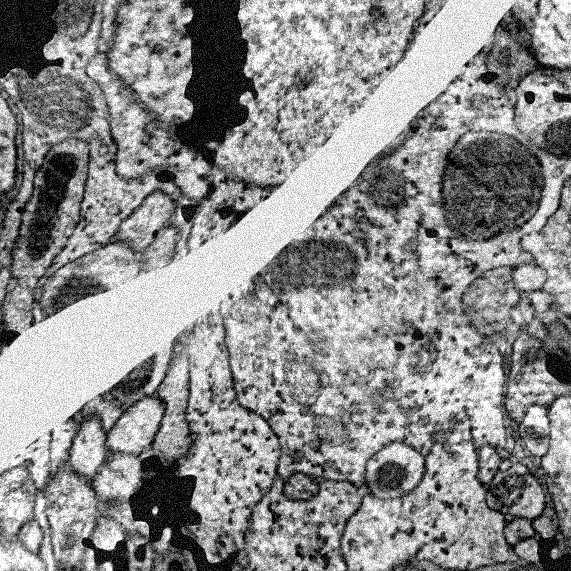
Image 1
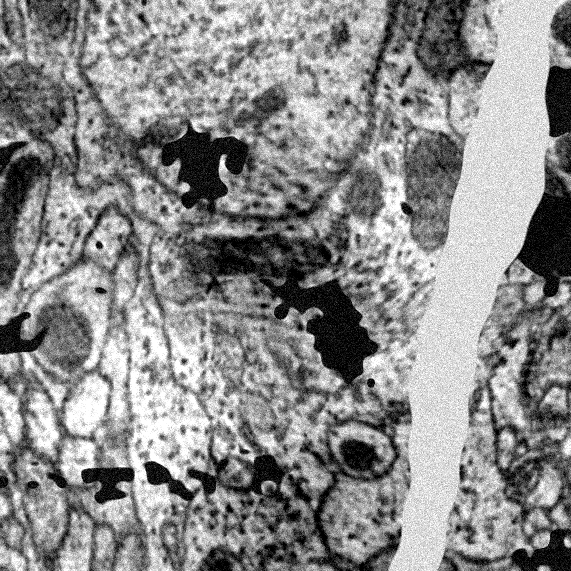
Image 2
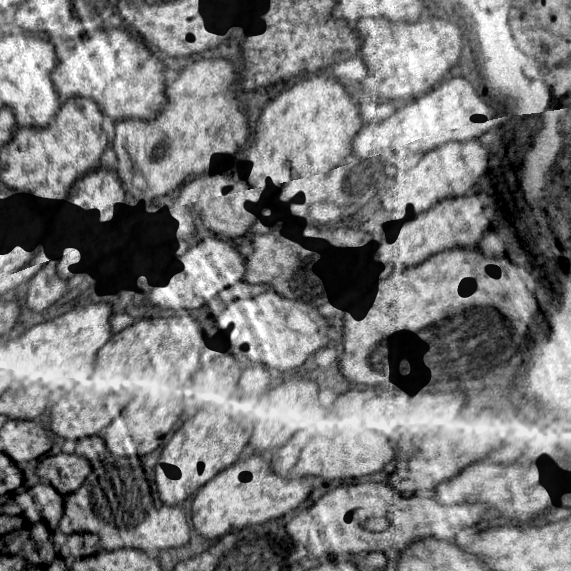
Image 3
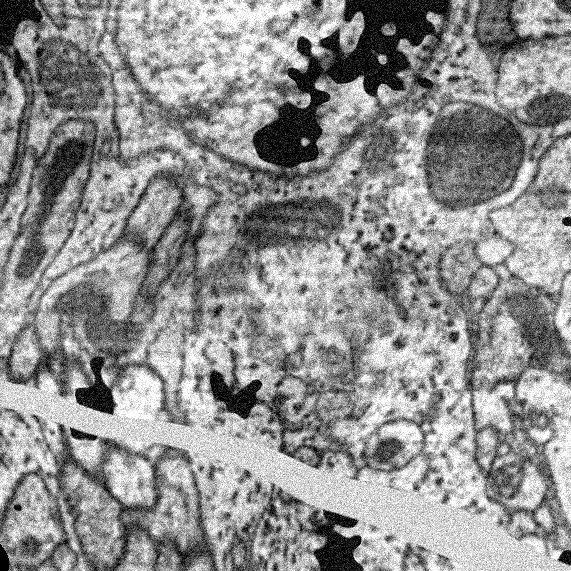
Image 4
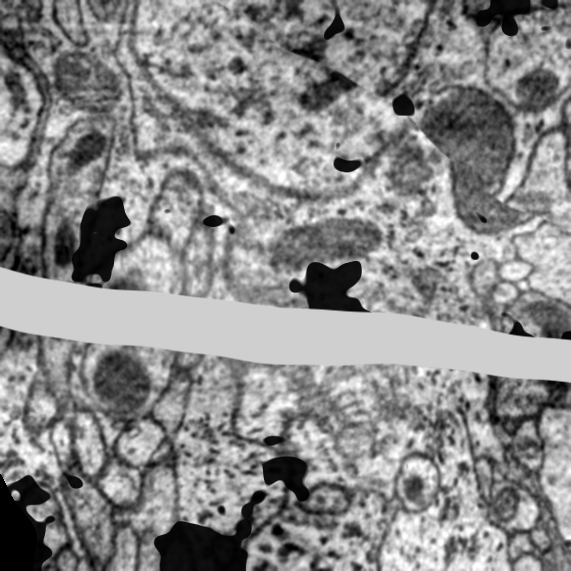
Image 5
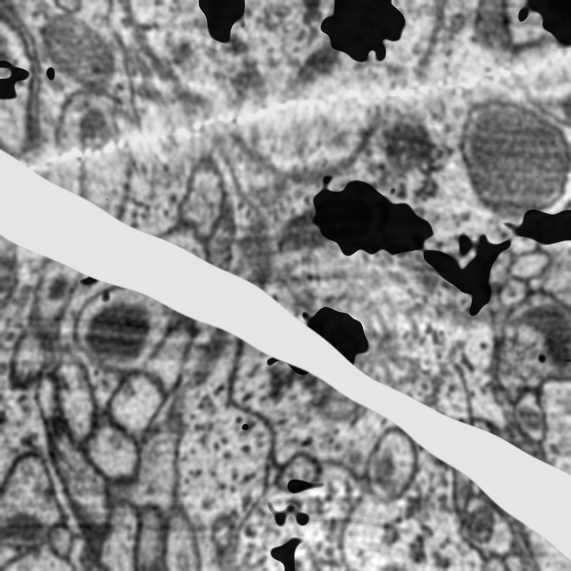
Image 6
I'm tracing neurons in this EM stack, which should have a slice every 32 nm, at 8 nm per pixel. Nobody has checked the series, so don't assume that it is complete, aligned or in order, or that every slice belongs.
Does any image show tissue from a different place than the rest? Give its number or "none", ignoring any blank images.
3

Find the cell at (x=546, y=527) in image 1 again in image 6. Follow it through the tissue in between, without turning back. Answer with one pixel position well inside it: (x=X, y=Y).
(x=514, y=564)

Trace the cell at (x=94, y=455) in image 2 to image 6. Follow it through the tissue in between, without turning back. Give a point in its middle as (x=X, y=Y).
(x=115, y=456)

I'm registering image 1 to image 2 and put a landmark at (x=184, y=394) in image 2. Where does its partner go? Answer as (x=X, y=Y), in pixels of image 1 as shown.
(x=247, y=417)

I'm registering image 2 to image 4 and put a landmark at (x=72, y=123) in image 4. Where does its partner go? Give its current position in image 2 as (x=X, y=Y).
(x=33, y=140)

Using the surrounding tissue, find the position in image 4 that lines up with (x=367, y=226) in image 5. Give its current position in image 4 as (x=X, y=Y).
(x=333, y=203)

